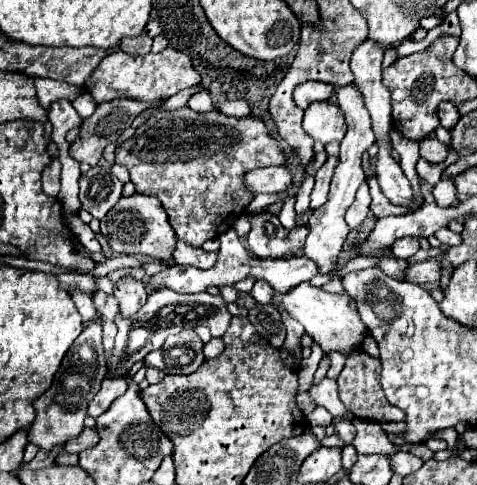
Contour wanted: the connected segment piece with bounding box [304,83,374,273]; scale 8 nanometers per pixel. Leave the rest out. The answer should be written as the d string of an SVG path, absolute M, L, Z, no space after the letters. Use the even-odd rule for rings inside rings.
M354 83L350 85L344 85L338 93L338 105L344 113L344 119L346 119L346 125L348 125L348 133L344 137L344 141L340 143L340 163L334 171L334 177L332 177L332 183L330 183L330 193L328 193L328 201L318 207L314 211L314 215L310 217L308 225L310 225L310 235L306 239L306 245L304 245L304 255L310 257L312 261L316 261L316 265L320 267L320 273L328 273L334 269L334 261L336 257L340 255L342 251L342 245L346 241L346 235L348 235L348 225L344 221L344 213L346 209L352 205L354 201L354 195L360 187L360 183L364 181L364 171L362 171L362 153L370 149L370 145L374 145L374 131L372 131L372 123L370 123L370 115L368 115L368 109L364 105L364 97L360 95L358 87Z

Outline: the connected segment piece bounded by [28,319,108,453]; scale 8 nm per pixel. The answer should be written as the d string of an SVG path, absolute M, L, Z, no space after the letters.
M94 319L92 323L86 325L86 329L68 349L68 355L64 357L58 373L54 375L52 387L40 399L36 399L34 403L36 419L28 429L28 441L38 445L46 453L50 453L54 447L60 447L64 451L64 445L76 439L76 435L80 435L80 431L84 429L88 405L98 393L100 381L104 379L106 373L108 369L106 369L106 359L102 349L102 325L100 319Z

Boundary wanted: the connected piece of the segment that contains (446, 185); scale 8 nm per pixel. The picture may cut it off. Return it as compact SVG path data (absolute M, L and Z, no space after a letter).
M442 177L434 187L434 198L438 206L450 207L457 203L456 183L454 177Z

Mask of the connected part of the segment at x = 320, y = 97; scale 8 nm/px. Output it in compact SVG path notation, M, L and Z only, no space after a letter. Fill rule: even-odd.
M308 81L294 89L294 101L300 109L308 109L308 105L314 101L328 101L332 93L334 93L334 85L320 83L320 81Z

